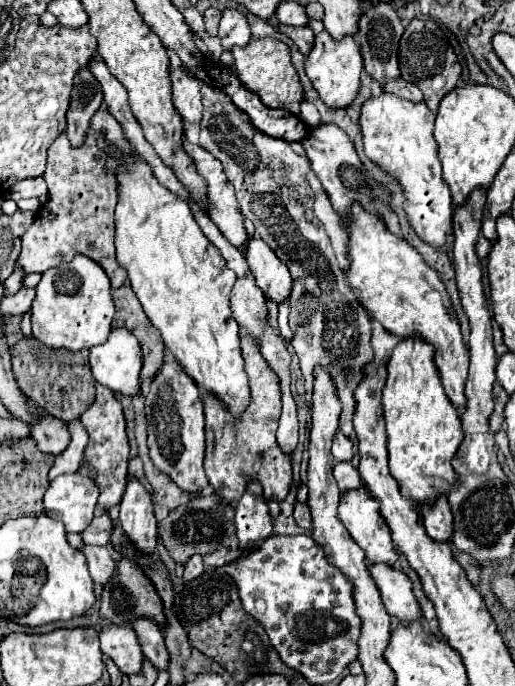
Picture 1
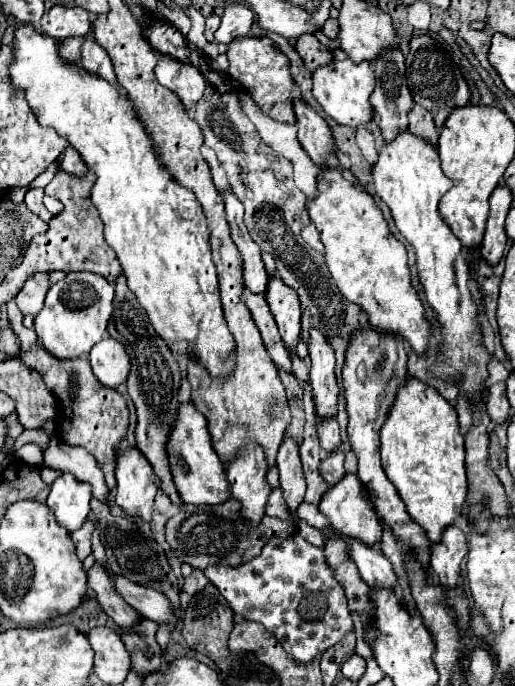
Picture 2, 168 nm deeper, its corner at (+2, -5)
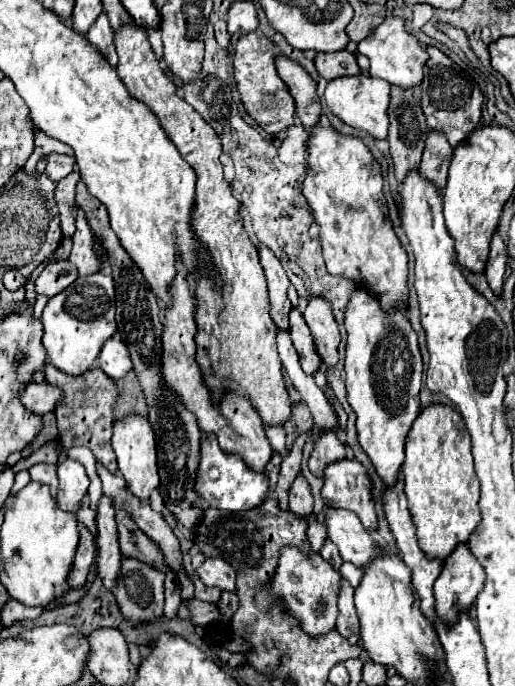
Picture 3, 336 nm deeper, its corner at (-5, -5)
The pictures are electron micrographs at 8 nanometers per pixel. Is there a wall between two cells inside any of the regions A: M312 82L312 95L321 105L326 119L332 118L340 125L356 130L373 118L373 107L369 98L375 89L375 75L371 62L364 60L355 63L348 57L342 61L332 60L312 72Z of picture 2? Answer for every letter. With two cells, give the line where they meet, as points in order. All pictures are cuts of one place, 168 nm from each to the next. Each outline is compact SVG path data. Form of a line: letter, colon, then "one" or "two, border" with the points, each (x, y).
A: one

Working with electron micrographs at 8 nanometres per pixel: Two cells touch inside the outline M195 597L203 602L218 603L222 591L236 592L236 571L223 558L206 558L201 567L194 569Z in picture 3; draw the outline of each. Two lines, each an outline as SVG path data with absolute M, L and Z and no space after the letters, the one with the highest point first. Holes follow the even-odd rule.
M206 558L201 567L194 569L193 577L209 587L236 592L236 571L223 558Z
M192 578L193 585L195 586L195 597L203 602L218 603L221 598L222 590L216 587L209 587L200 581L198 578Z

